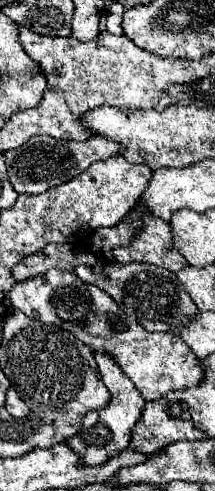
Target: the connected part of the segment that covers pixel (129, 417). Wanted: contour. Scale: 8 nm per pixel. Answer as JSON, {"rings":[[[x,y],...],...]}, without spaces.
{"rings":[[[94,354],[98,370],[100,370],[100,378],[104,382],[104,386],[110,392],[110,402],[102,408],[96,408],[92,412],[88,412],[82,418],[82,430],[78,434],[74,434],[72,438],[68,438],[68,442],[64,442],[66,446],[72,446],[72,450],[76,450],[76,454],[80,454],[80,462],[84,462],[86,466],[98,466],[104,464],[104,460],[112,458],[112,454],[120,454],[120,450],[128,448],[130,444],[130,430],[136,424],[136,420],[142,416],[144,410],[144,398],[140,396],[140,392],[136,390],[136,386],[132,384],[132,380],[120,370],[120,366],[116,366],[116,362],[112,358],[108,358],[106,354]]]}

